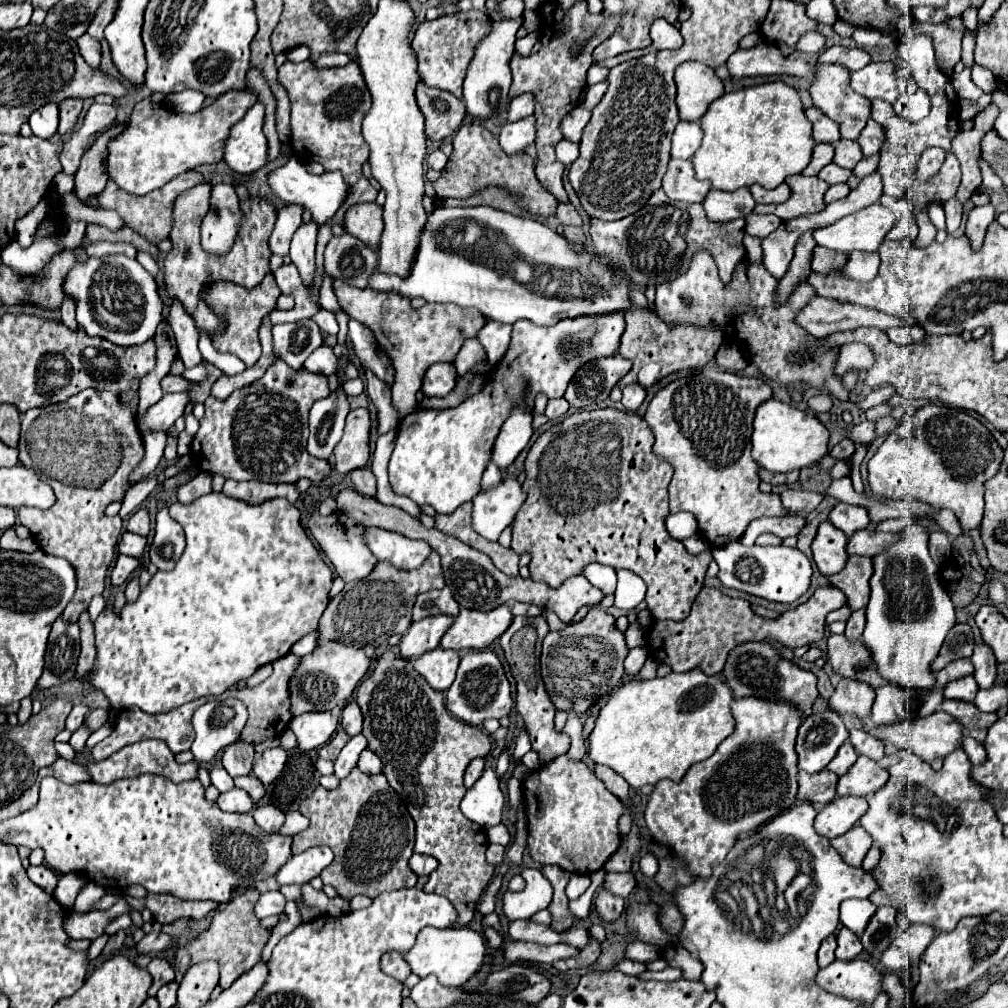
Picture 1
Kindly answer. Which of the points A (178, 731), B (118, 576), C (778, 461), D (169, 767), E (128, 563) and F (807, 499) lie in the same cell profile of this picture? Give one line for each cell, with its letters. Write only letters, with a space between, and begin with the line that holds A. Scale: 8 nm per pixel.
A
B E
C
D
F

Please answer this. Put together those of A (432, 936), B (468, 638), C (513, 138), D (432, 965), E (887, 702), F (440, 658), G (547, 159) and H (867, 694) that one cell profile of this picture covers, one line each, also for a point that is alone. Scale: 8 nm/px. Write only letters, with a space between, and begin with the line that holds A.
A D
B
C
E
F
G
H

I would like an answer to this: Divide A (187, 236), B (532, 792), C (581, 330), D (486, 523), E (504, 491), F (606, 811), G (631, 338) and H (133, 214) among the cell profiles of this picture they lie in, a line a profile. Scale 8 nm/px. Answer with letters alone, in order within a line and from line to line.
A
B F
C
D E
G
H

